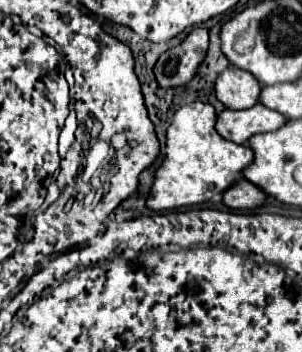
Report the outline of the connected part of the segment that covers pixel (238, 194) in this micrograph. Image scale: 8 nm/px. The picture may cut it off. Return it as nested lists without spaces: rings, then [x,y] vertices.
[[[245,178],[237,180],[233,186],[229,186],[223,192],[223,204],[233,208],[233,210],[251,210],[251,208],[259,208],[265,200],[265,194],[249,184]]]

